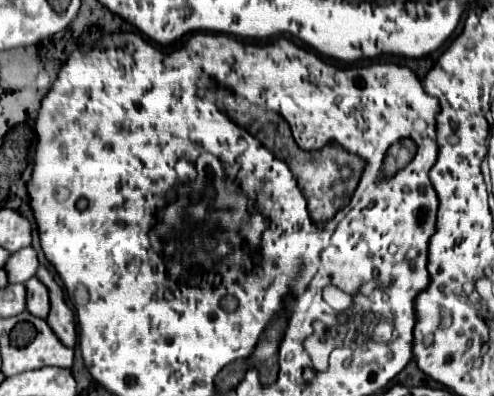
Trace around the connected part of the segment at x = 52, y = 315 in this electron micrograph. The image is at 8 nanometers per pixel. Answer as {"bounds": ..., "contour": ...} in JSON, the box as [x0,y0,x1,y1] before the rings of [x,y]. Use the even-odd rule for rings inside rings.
{"bounds":[36,267,76,347],"contour":[[[38,267],[36,277],[40,283],[46,285],[50,291],[50,313],[46,317],[46,323],[50,323],[54,335],[58,335],[60,343],[66,347],[76,345],[76,325],[74,325],[74,313],[72,309],[64,303],[64,293],[62,287],[54,281],[54,275],[46,267]]]}

